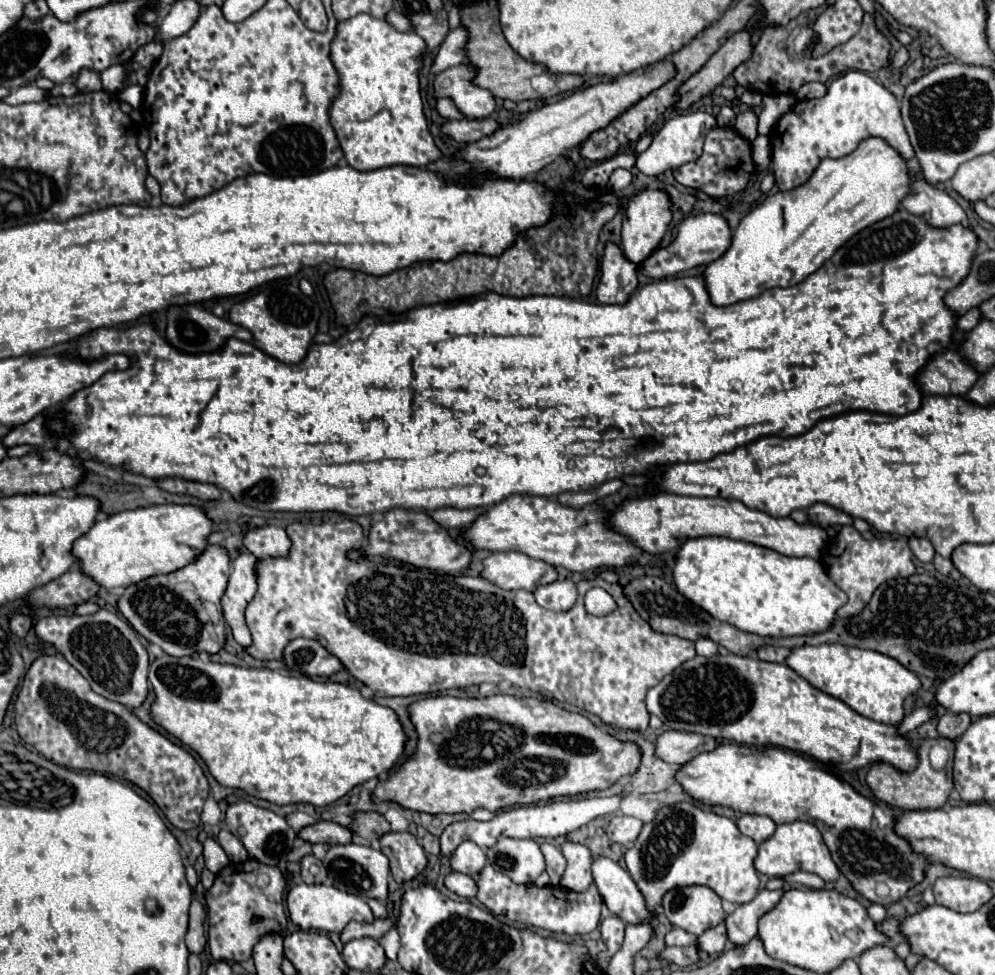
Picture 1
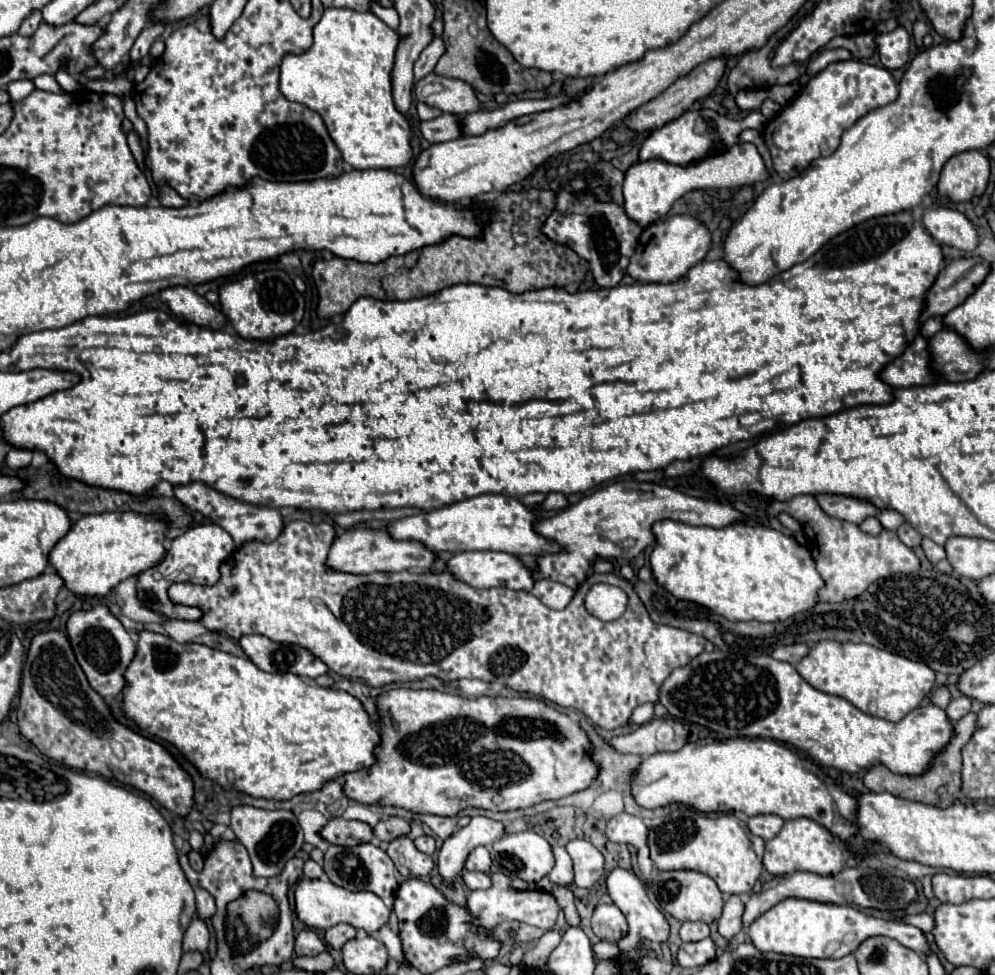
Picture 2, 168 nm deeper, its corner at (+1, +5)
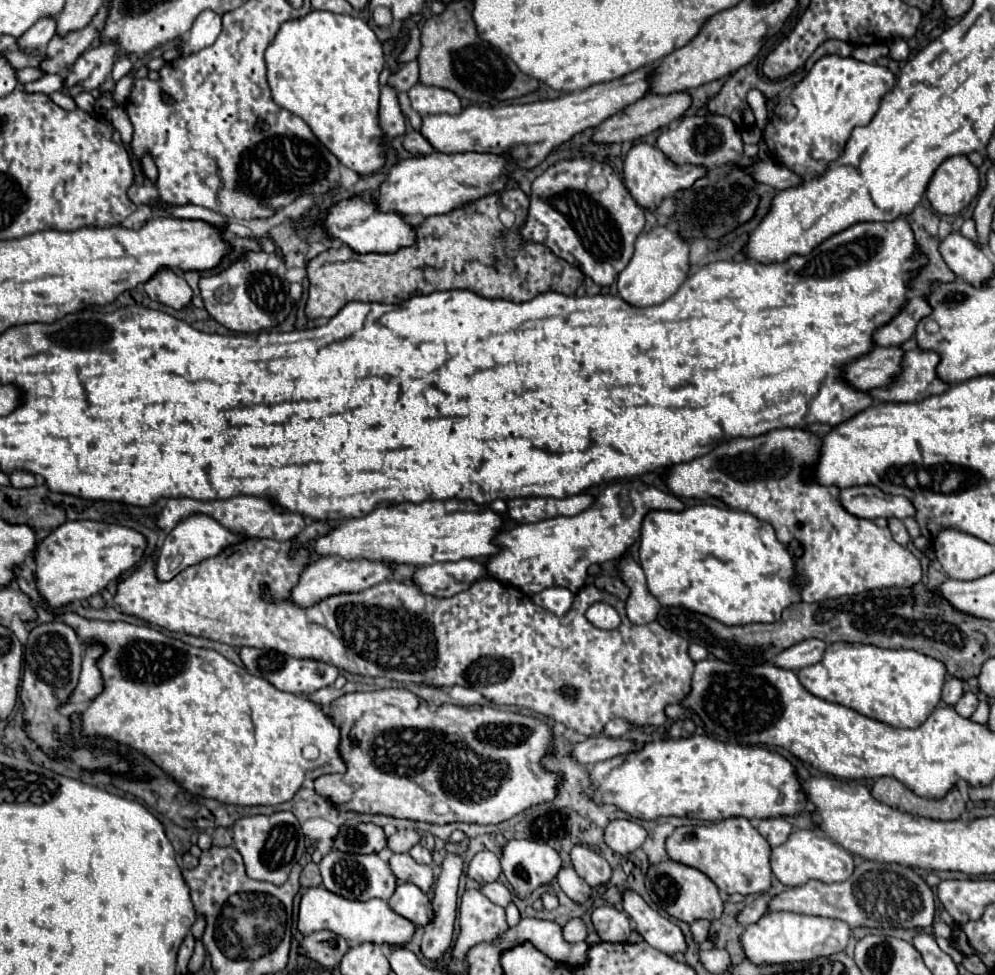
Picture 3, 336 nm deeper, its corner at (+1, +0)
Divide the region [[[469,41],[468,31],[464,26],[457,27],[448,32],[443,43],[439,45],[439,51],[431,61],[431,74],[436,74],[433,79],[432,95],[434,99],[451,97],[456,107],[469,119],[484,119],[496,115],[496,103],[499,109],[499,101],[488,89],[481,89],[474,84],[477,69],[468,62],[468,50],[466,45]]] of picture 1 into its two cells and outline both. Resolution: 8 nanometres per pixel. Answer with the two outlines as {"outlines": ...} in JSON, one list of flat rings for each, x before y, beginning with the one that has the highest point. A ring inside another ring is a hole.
{"outlines":[[[464,26,457,27,453,31,450,30,430,63,431,74,438,74,455,65,467,62,468,50,466,50,466,45,468,41,469,34]],[[468,61,460,65,455,65,445,71,436,74,433,79,432,95,434,99,451,97,456,107,469,119,484,119,485,117,496,115,496,103,499,109,499,101,494,98,494,94,488,89,481,89,474,84,477,69]]]}

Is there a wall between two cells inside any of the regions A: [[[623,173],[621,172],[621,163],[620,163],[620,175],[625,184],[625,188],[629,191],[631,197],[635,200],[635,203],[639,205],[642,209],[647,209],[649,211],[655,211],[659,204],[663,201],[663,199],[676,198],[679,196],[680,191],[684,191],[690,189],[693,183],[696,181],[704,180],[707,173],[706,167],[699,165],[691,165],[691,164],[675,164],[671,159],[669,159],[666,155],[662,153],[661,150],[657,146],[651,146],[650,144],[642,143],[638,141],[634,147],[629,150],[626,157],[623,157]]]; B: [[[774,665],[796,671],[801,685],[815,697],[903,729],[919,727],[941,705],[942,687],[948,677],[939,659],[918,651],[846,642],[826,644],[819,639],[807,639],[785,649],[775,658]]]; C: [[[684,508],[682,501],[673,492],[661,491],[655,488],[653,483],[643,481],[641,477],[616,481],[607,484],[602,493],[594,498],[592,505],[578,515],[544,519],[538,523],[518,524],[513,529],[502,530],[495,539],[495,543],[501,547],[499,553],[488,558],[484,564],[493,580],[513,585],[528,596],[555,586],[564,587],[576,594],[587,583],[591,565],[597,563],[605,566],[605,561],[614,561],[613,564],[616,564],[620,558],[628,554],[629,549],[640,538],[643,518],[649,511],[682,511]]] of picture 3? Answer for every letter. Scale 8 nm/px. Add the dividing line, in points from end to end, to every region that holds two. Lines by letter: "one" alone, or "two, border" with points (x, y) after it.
A: one
B: two, border (828, 644), (818, 661), (803, 666), (796, 672)
C: one

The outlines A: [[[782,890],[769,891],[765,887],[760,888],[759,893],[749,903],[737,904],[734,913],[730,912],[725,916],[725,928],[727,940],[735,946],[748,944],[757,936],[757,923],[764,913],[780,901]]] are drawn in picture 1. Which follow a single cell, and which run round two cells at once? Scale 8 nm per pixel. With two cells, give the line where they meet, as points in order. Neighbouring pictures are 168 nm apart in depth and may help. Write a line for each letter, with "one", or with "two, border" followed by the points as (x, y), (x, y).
A: one

